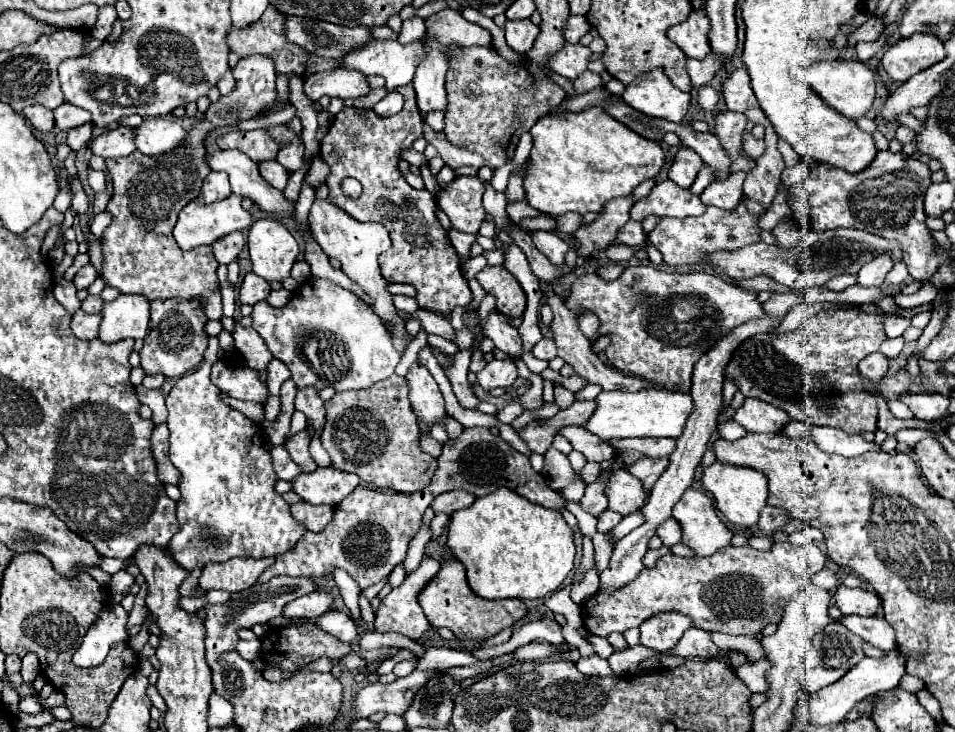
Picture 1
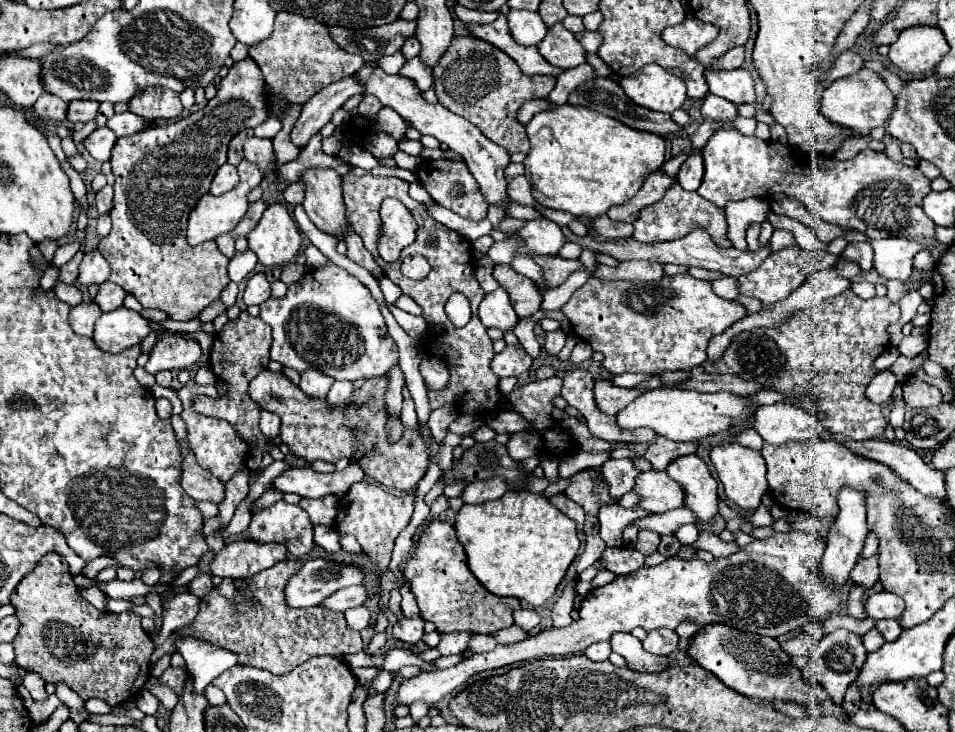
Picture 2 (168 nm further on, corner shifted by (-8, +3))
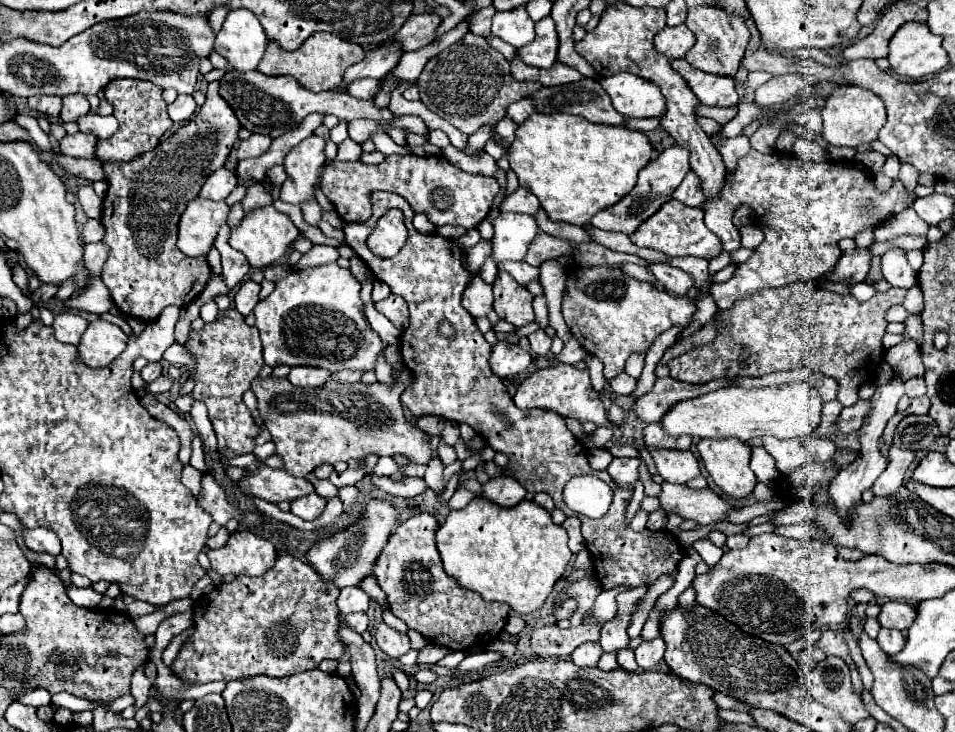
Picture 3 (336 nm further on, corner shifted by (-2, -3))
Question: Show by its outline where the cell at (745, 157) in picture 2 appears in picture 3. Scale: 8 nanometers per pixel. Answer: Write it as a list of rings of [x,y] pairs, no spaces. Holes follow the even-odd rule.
[[[752,149],[738,159],[734,171],[726,171],[720,193],[708,197],[702,205],[706,227],[714,233],[720,229],[720,211],[738,205],[748,205],[754,211],[754,223],[764,233],[764,241],[754,257],[738,265],[734,277],[726,283],[712,285],[718,309],[726,311],[736,301],[748,299],[762,289],[784,287],[830,273],[842,255],[838,247],[842,237],[858,235],[868,227],[874,229],[878,223],[884,225],[912,203],[914,197],[900,179],[882,191],[874,185],[874,179],[854,163],[812,163],[788,153],[760,153]]]

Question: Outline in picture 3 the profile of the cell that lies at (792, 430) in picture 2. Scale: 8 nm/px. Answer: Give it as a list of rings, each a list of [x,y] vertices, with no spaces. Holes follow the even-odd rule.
[[[772,435],[762,437],[762,445],[774,457],[778,471],[794,471],[800,465],[812,461],[830,461],[836,453],[836,445],[824,437],[796,437],[796,439],[776,439]]]

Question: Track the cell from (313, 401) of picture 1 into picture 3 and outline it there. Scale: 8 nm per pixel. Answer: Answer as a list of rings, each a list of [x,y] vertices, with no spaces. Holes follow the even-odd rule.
[[[294,367],[288,375],[288,381],[296,387],[322,387],[330,379],[330,371],[316,367]]]

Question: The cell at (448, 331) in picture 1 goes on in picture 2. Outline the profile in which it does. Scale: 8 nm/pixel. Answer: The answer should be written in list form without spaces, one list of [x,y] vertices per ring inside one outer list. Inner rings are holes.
[[[400,295],[398,299],[396,299],[396,303],[394,303],[398,309],[402,309],[402,311],[406,311],[406,313],[412,313],[412,315],[422,315],[422,309],[412,301],[412,297],[408,297],[408,295]]]

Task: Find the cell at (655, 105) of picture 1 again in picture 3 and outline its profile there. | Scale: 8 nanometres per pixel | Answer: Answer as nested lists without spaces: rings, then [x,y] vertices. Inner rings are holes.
[[[618,73],[600,79],[600,85],[610,95],[612,105],[624,117],[662,117],[666,113],[666,97],[648,79],[632,73]]]

